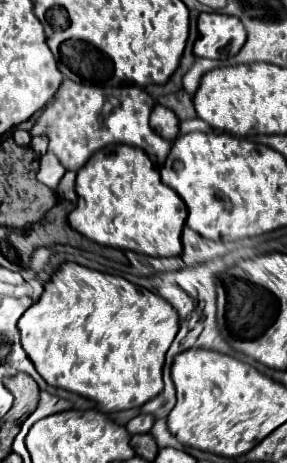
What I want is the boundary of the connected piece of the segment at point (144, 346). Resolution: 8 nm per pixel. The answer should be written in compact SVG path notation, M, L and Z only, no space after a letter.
M62 263L50 283L46 283L42 297L20 317L18 329L26 355L46 383L92 399L100 411L112 413L142 407L162 391L164 355L176 337L178 315L168 301L122 277L100 273L78 263Z

